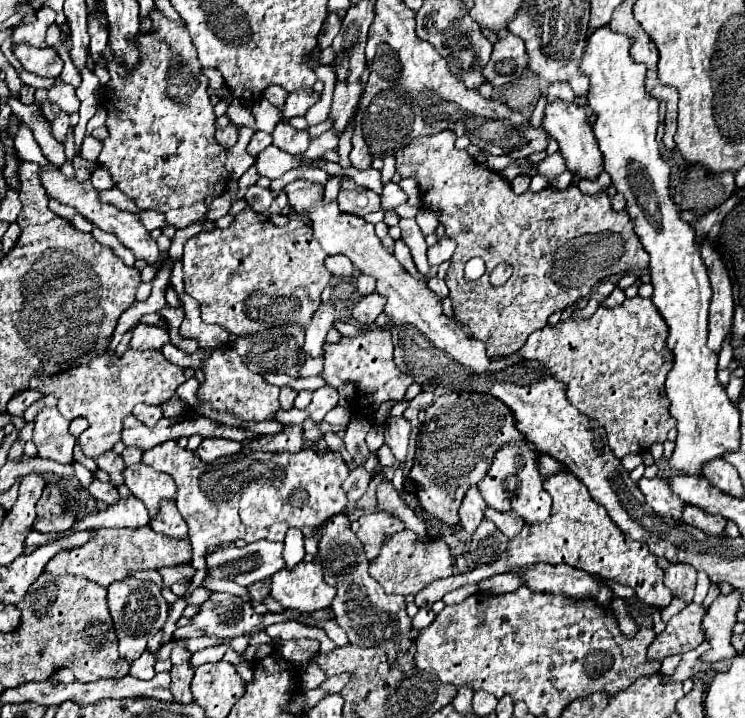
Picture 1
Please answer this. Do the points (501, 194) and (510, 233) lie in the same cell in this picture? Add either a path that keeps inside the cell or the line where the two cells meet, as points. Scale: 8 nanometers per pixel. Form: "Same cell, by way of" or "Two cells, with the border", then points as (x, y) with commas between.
Same cell, by way of (504, 212)

